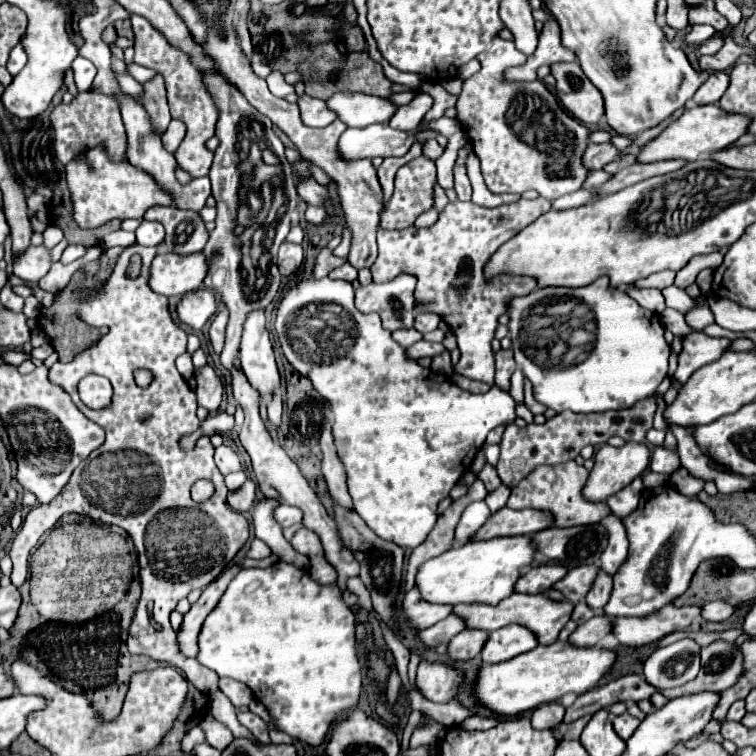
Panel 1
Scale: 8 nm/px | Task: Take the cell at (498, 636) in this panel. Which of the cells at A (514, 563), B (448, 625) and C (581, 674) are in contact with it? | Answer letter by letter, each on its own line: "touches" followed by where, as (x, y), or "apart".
A: apart
B: apart
C: touches (512, 657)

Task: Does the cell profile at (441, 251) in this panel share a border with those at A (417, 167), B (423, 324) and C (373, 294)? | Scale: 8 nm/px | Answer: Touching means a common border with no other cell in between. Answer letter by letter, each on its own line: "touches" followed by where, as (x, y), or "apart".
A: touches (395, 230)
B: touches (432, 312)
C: touches (398, 275)

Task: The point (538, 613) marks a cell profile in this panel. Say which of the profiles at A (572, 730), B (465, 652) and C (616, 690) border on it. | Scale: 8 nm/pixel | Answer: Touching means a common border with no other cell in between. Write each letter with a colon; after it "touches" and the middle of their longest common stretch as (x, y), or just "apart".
A: apart
B: touches (478, 628)
C: apart

